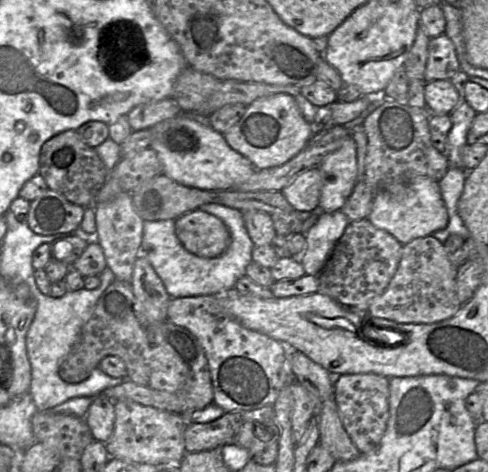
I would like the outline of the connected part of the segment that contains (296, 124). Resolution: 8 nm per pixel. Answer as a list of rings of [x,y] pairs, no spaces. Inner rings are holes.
[[[278,93],[248,105],[242,118],[223,135],[233,150],[246,157],[256,170],[260,170],[281,166],[289,161],[306,146],[313,132],[303,118],[295,98]]]

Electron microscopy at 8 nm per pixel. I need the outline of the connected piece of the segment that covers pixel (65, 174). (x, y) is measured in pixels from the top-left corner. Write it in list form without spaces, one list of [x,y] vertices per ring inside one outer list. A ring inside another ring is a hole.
[[[77,130],[61,132],[47,140],[41,148],[39,174],[49,189],[64,195],[84,208],[93,207],[96,195],[110,176],[94,148],[82,141]]]

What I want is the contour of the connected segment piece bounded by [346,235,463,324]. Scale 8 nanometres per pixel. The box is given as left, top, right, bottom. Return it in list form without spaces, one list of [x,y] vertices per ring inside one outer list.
[[[432,235],[402,245],[401,258],[395,274],[380,296],[366,307],[347,307],[362,319],[379,317],[397,323],[433,324],[453,317],[463,306],[456,295],[458,267],[448,259],[444,244]]]

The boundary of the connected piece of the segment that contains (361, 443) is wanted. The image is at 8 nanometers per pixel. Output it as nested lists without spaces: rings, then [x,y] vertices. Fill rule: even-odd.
[[[372,373],[334,377],[334,399],[342,425],[361,454],[378,450],[389,418],[389,378]]]

